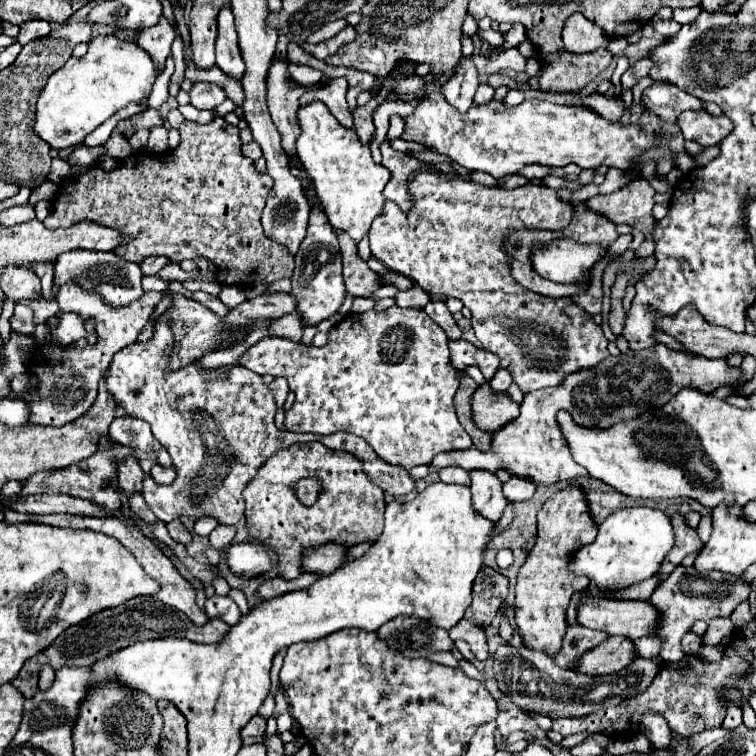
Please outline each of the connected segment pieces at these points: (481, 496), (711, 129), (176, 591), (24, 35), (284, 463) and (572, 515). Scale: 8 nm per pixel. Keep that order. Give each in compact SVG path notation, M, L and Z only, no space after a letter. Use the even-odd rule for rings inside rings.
M473 470L469 474L471 474L471 496L475 512L483 514L483 518L491 522L497 522L507 506L507 500L501 492L501 482L497 480L495 474L485 470Z
M707 110L683 112L677 124L685 140L695 140L701 146L717 146L733 130L727 116L711 116Z
M27 514L27 522L51 524L51 526L69 526L69 528L89 528L89 530L103 532L107 536L117 538L139 560L139 564L145 568L145 572L151 574L151 578L161 584L161 590L159 590L157 598L163 604L173 606L175 610L181 610L183 614L187 614L187 618L191 618L191 622L195 622L195 626L203 626L209 620L209 616L195 604L195 590L193 590L193 586L175 570L171 560L165 554L161 554L161 550L149 538L145 538L141 534L141 530L127 526L125 522L121 522L121 518L117 518L117 516L77 516L77 514L45 514L45 516L41 516L41 514L39 516L37 514Z
M31 20L27 24L21 24L21 30L19 30L19 44L27 44L27 42L33 42L35 38L43 38L51 32L51 24L49 22L43 22L43 20Z
M319 442L293 444L271 456L257 476L247 484L245 516L249 536L267 544L277 554L277 568L281 578L299 576L299 558L305 548L325 542L341 542L345 546L361 544L363 540L377 540L383 530L385 500L383 490L375 486L361 470L363 462L345 452L335 452ZM301 478L319 478L323 490L313 506L303 506L293 490L293 484Z
M569 486L549 498L539 510L539 534L537 542L531 548L525 564L519 570L517 586L515 586L515 622L523 640L523 646L531 650L545 652L553 656L559 652L563 634L567 630L567 606L575 592L583 590L589 582L587 578L579 578L571 574L569 560L571 554L587 544L591 544L597 536L597 526L589 516L587 500L583 490L577 486Z

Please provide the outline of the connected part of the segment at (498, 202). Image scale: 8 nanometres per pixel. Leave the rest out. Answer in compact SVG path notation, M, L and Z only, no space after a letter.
M417 172L409 182L411 194L411 212L401 212L399 206L391 200L385 202L383 214L375 218L369 230L369 248L371 256L381 260L389 270L399 272L429 296L455 296L471 310L471 328L477 340L485 350L493 352L501 360L501 368L511 372L513 382L521 388L523 394L533 390L559 386L567 374L575 370L595 368L601 360L609 356L607 338L593 322L593 318L575 306L569 298L545 298L541 294L523 290L513 276L509 274L509 256L503 252L501 244L511 226L533 226L541 230L559 230L571 222L573 208L569 202L557 198L557 192L547 186L525 184L521 188L501 188L501 186L481 186L469 178Z

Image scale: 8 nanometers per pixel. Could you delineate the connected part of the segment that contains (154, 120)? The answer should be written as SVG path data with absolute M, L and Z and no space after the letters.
M149 108L149 110L145 110L143 114L139 114L139 116L135 116L133 120L129 118L129 120L123 120L123 122L119 122L119 128L121 128L121 132L127 128L127 126L137 126L139 130L141 128L155 128L155 126L163 126L163 118L161 118L161 114L159 114L159 110L157 108Z

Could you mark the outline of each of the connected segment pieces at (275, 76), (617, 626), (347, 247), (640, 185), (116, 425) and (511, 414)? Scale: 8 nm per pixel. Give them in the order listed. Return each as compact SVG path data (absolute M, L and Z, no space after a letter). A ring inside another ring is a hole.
M273 58L271 74L267 74L267 108L269 114L281 132L283 148L291 156L291 162L297 164L295 156L295 140L299 136L297 110L299 98L305 94L305 88L289 88L289 58ZM281 62L281 64L277 64Z
M585 594L577 604L577 622L591 630L603 630L609 636L619 634L629 640L651 636L655 634L657 620L659 620L659 612L649 602L641 602L641 600L613 600L613 598L595 598L591 594Z
M339 234L341 256L343 256L343 280L345 290L353 298L373 298L381 288L381 278L357 256L357 244L347 236Z
M637 178L629 182L623 190L607 196L587 198L585 204L591 210L607 216L615 224L627 224L631 228L641 230L645 234L645 240L635 252L635 256L647 258L647 256L653 256L653 250L655 250L653 232L651 232L655 226L655 218L651 216L651 210L655 204L653 194L655 194L653 186L645 178Z
M131 416L115 418L109 428L109 438L141 452L153 452L161 466L171 466L171 458L167 450L159 442L155 442L151 428L143 420L137 420Z
M489 384L475 390L471 410L475 426L485 432L497 432L519 416L519 406L507 394L493 394Z

